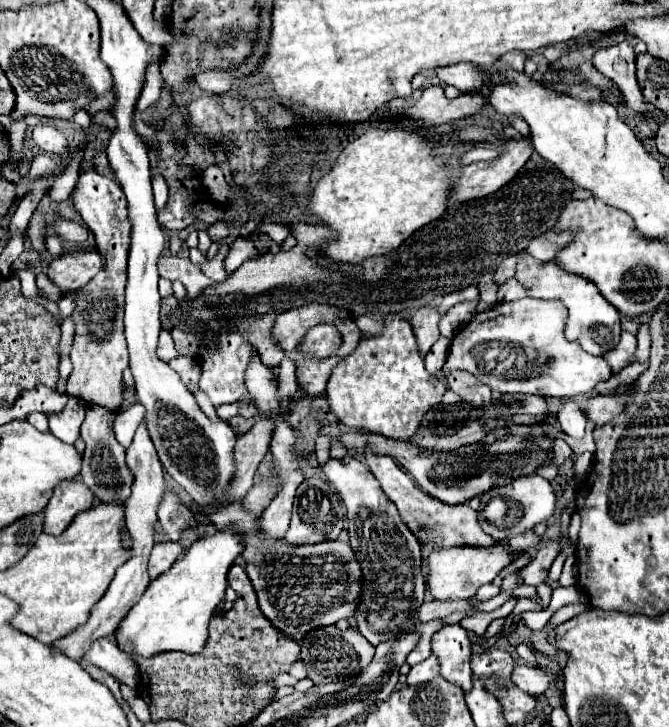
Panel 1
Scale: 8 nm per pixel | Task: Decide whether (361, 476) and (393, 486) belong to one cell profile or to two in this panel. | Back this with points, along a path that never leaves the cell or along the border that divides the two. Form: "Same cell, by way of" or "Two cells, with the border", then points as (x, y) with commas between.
Two cells, with the border (365, 463), (376, 477), (376, 480), (380, 482), (384, 494), (398, 507), (402, 520), (418, 537), (418, 540), (425, 549)

